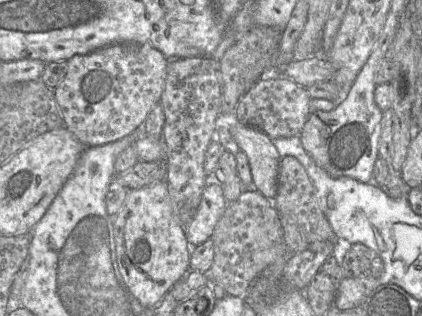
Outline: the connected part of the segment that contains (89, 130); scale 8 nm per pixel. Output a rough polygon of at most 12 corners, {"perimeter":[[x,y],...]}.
{"perimeter":[[117,43],[67,61],[55,88],[85,146],[117,141],[160,102],[168,59]]}

